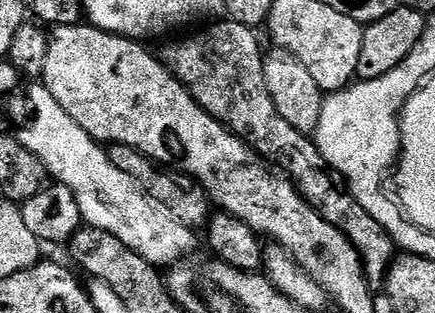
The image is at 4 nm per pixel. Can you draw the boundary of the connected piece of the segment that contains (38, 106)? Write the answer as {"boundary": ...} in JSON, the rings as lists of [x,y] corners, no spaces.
{"boundary":[[[34,85],[30,90],[30,110],[34,115],[22,131],[17,131],[16,137],[24,148],[28,148],[28,152],[32,152],[46,165],[46,173],[55,183],[71,190],[82,213],[83,223],[100,228],[104,232],[112,232],[116,240],[120,240],[129,250],[134,250],[141,258],[151,262],[155,268],[169,268],[175,262],[191,257],[195,253],[195,231],[180,224],[180,220],[176,220],[176,216],[172,216],[172,212],[168,212],[164,204],[152,200],[138,189],[132,176],[124,176],[124,172],[120,172],[120,168],[112,164],[109,153],[90,138],[88,132],[84,132],[84,128],[80,128],[80,124],[76,124],[76,120],[72,120],[72,116],[68,116],[64,108],[60,108],[60,104],[56,104],[56,96],[52,96],[46,86]]]}

